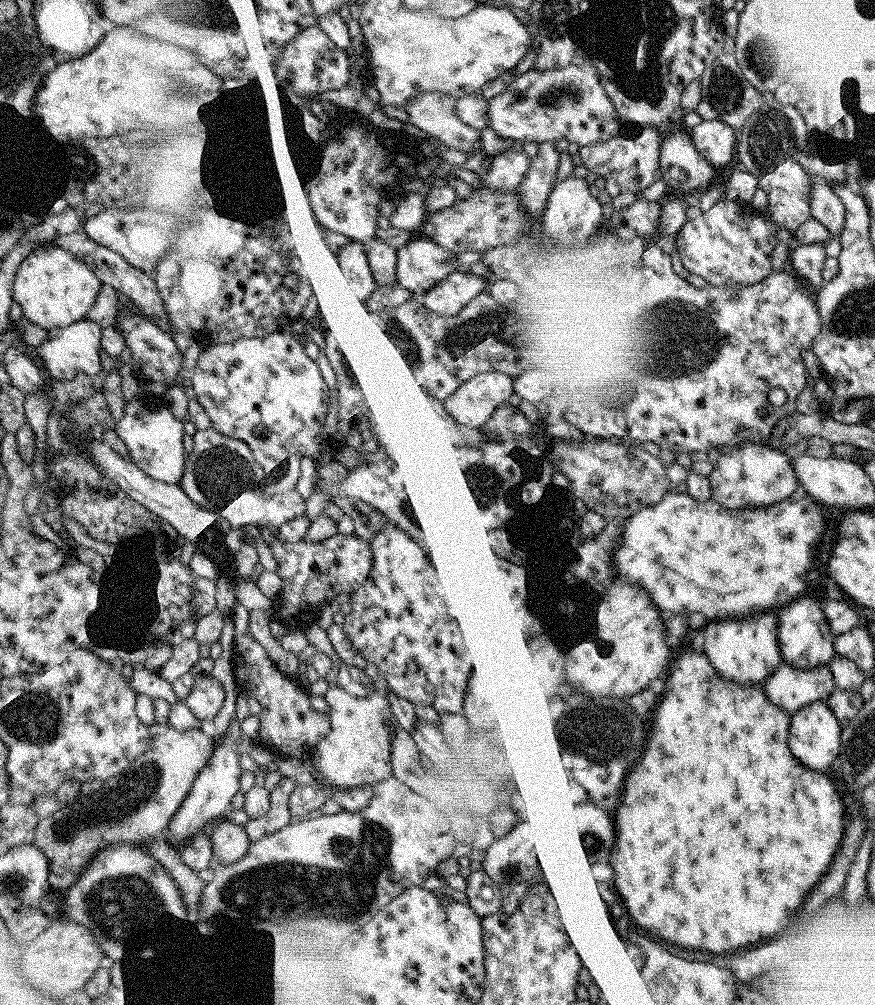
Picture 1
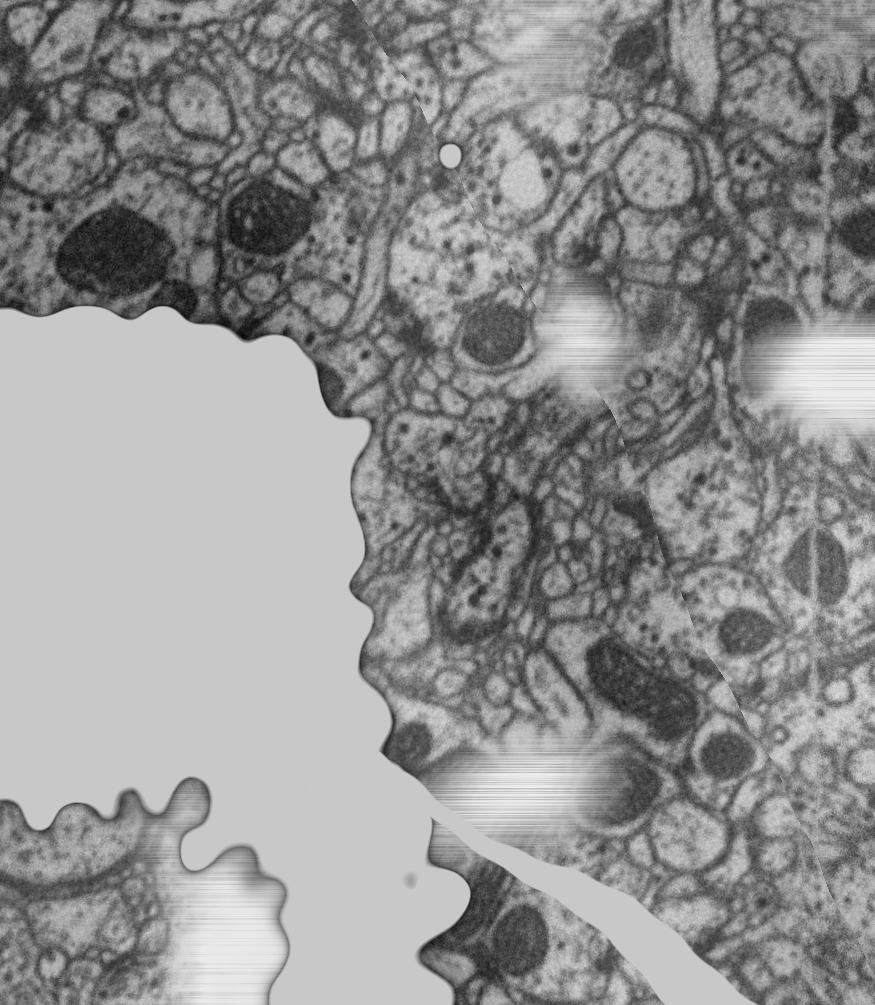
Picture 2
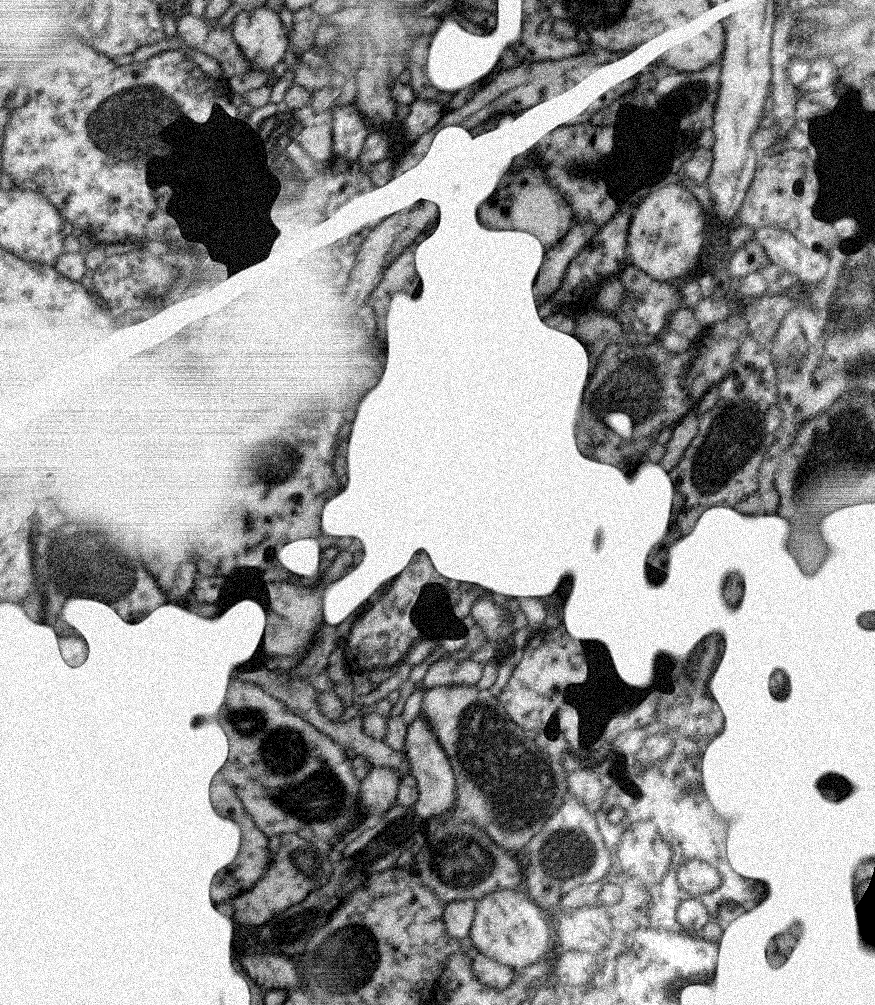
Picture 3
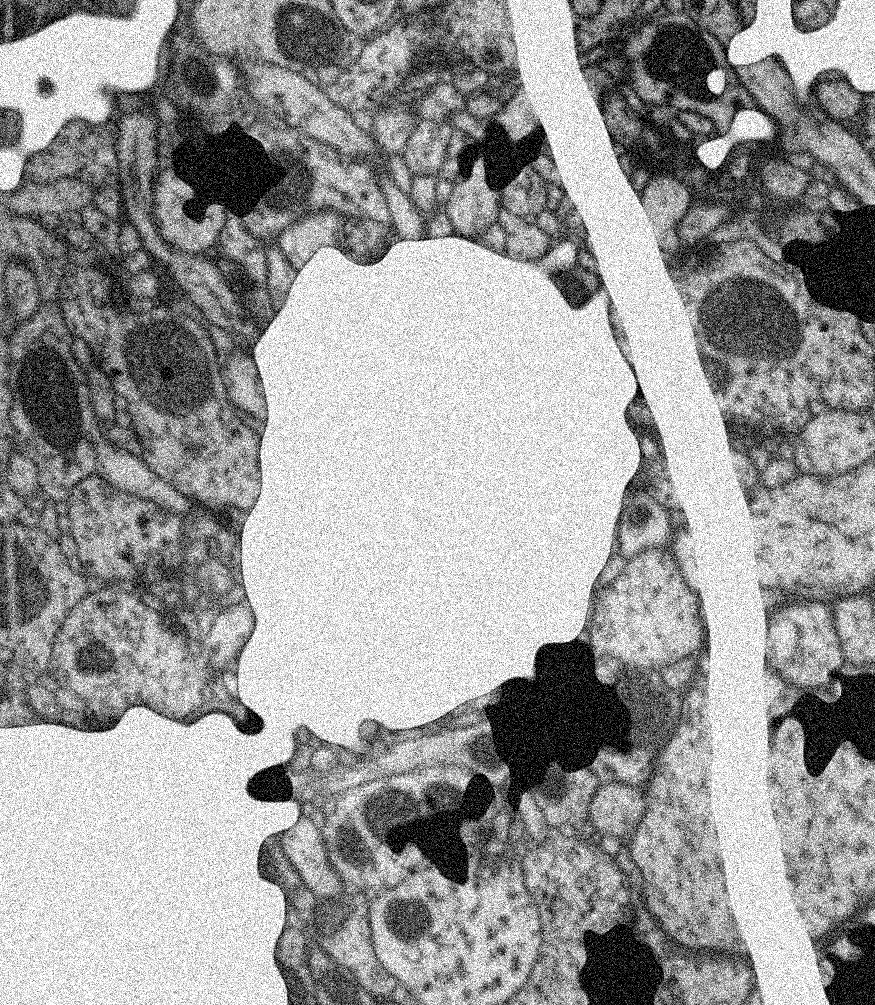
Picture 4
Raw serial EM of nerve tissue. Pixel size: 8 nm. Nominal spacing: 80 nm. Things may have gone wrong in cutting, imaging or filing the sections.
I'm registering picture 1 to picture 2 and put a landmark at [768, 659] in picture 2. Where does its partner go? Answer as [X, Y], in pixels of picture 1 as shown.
[6, 745]

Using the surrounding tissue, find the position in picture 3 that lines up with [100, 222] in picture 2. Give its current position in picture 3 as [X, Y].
[141, 94]

